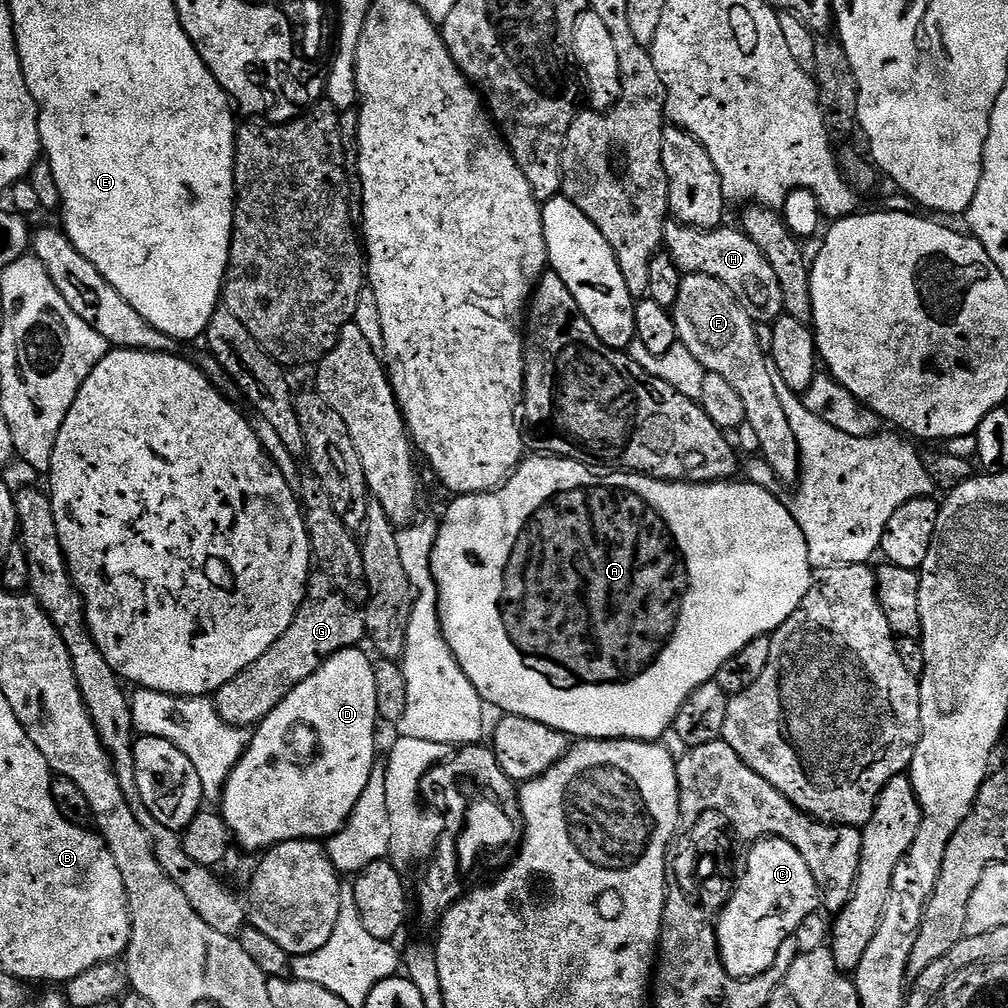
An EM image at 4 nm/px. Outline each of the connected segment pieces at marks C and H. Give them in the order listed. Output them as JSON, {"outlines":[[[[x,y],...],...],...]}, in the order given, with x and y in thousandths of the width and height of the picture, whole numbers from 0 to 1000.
{"outlines":[[[[769,831],[749,834],[742,845],[742,854],[738,857],[738,866],[734,874],[729,874],[725,888],[709,912],[710,938],[714,943],[716,958],[725,968],[733,972],[743,972],[768,958],[772,940],[780,931],[789,929],[792,919],[796,919],[799,911],[804,911],[814,900],[813,884],[808,875],[808,867],[804,867],[804,859],[800,859],[800,851],[792,847],[784,835]]],[[[667,216],[659,224],[658,245],[669,256],[669,264],[676,272],[704,272],[704,276],[712,276],[751,322],[765,323],[778,313],[776,284],[772,284],[768,267],[746,237],[733,225],[722,225],[687,226]]]]}

